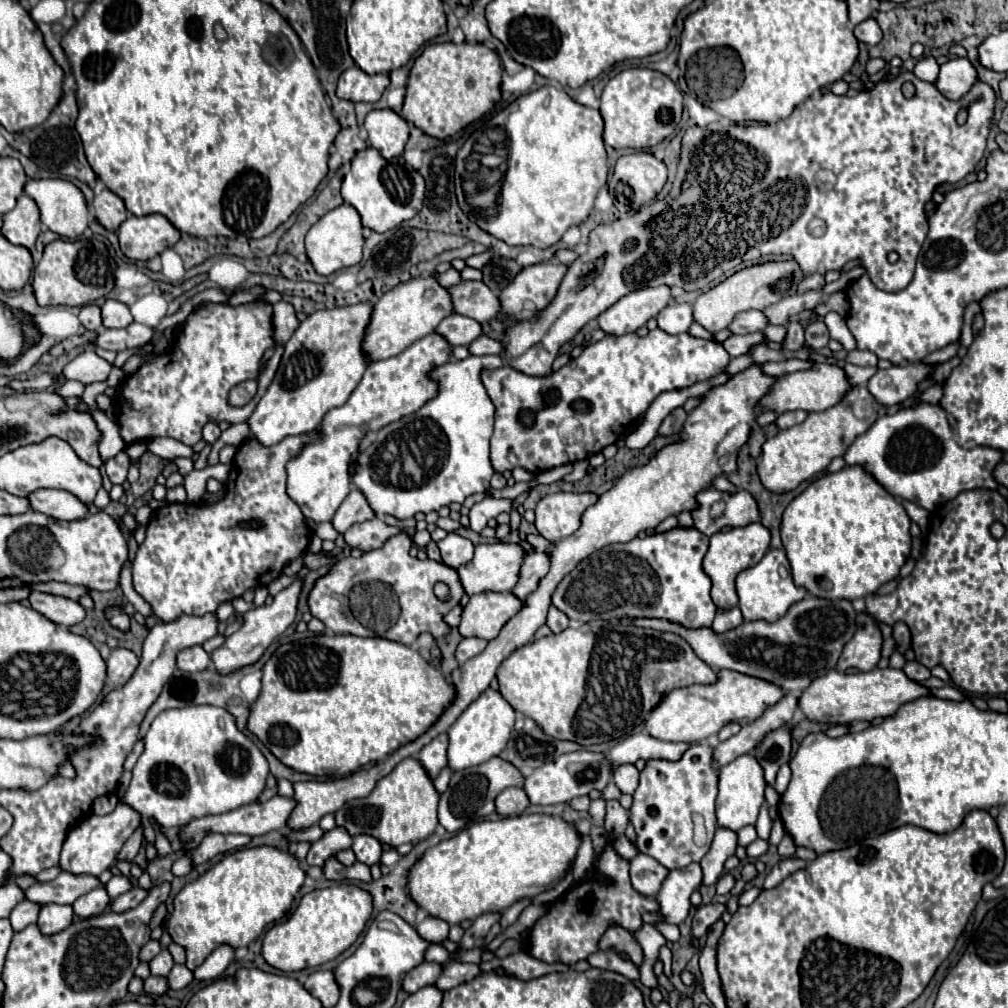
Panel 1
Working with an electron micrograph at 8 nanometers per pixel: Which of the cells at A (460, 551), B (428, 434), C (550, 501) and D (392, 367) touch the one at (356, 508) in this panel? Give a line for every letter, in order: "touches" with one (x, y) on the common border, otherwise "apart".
A: apart
B: touches (366, 499)
C: apart
D: touches (341, 503)

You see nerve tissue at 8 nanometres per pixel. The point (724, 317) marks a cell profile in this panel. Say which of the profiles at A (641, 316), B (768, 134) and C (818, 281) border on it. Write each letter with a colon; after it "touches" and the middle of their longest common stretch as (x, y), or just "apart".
A: apart
B: touches (798, 266)
C: touches (797, 285)

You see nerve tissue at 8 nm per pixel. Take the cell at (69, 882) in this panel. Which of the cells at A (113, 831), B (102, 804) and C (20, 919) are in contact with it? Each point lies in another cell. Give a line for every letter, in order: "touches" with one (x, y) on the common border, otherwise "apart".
A: touches (79, 874)
B: apart
C: touches (33, 901)

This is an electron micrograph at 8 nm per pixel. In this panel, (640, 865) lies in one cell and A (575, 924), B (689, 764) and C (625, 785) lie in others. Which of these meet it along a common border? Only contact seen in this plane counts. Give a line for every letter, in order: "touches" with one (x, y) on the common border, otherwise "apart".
A: touches (633, 887)
B: touches (654, 859)
C: apart

